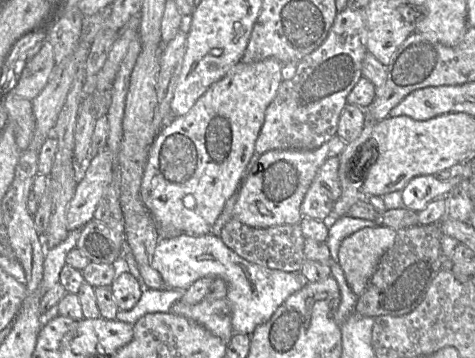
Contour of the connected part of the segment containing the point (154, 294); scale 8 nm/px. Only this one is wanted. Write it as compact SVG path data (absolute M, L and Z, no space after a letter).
M139 285L142 295L137 304L128 311L118 310L116 318L118 321L133 325L141 317L150 313L169 313L174 303L179 301L184 293L181 290L171 288L149 289L146 285Z

